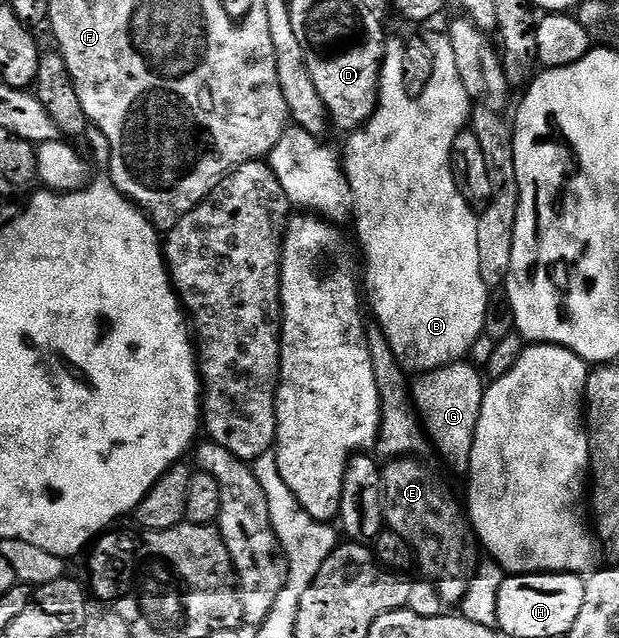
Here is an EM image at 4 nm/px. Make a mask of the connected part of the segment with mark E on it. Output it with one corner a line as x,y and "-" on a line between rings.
403,456
389,459
381,467
381,504
382,517
389,529
400,532
404,540
414,550
417,569
422,569
422,574
432,581
438,582
438,594
446,602
461,603
470,587
470,578
466,569
470,566
470,538
472,542
472,530
468,525
467,515
464,513
464,506
450,495
450,490
425,466
418,462
417,457

